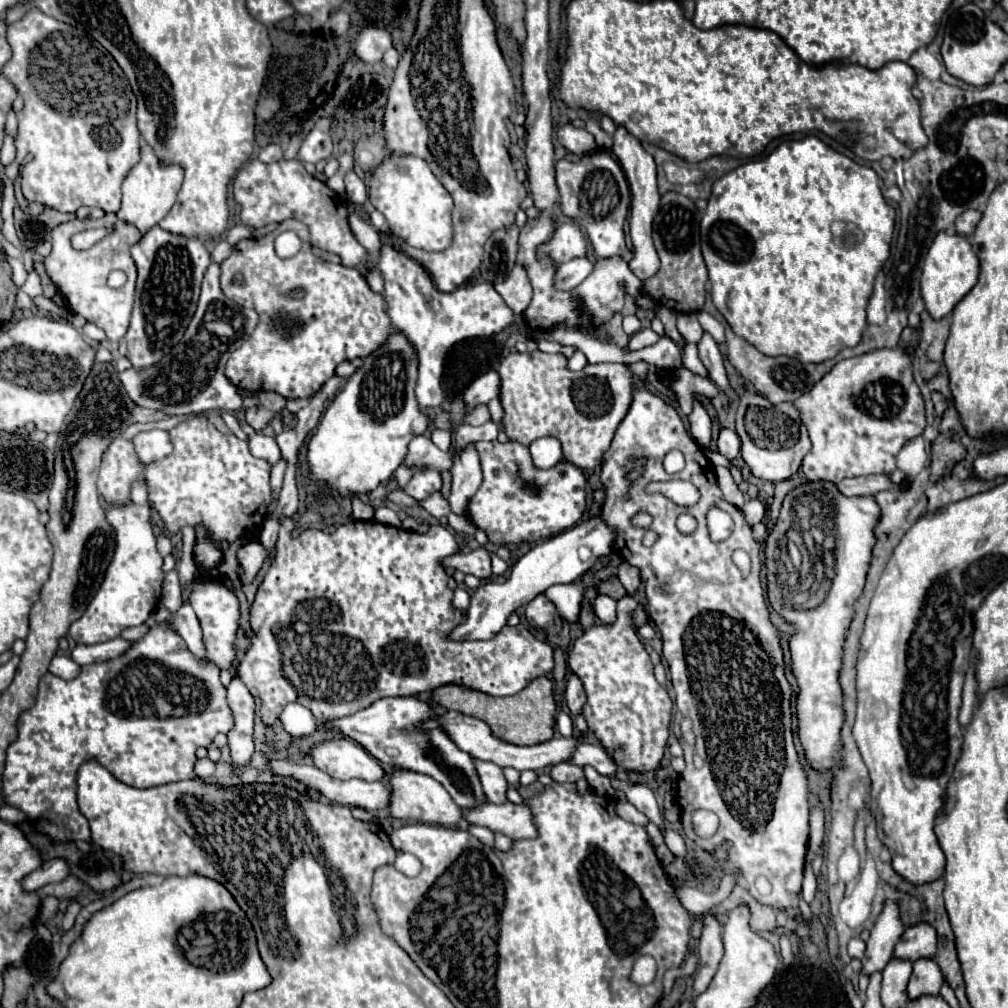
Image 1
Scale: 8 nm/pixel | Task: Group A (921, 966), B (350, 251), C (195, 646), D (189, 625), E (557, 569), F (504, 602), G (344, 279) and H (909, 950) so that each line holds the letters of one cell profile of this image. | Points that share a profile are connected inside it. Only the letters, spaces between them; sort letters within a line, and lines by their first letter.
A
B
C D
E F
G
H

